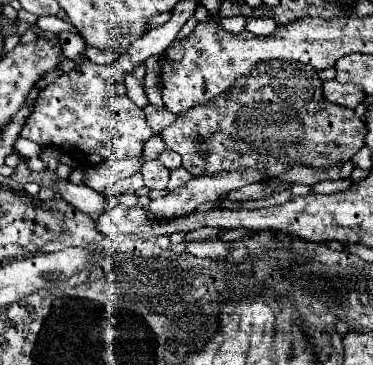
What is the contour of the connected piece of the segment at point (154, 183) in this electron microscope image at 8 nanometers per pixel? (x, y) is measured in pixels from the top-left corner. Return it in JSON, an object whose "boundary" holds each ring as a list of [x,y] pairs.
{"boundary":[[[154,159],[154,161],[148,161],[148,163],[144,165],[142,175],[144,175],[144,185],[146,185],[148,189],[166,189],[170,171],[168,171],[158,159]]]}

